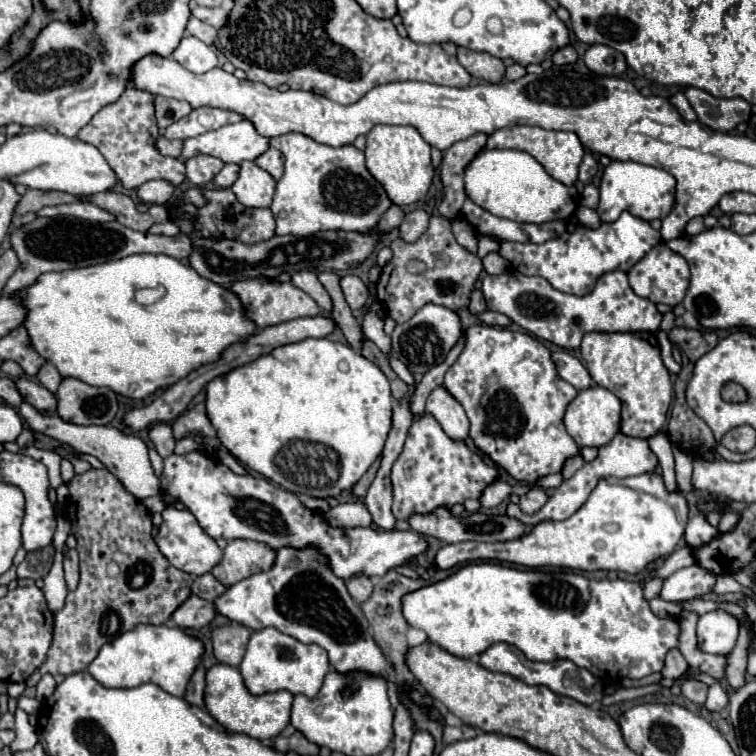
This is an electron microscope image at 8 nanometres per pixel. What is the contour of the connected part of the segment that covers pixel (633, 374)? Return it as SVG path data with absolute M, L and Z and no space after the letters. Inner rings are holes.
M586 333L580 351L594 383L612 391L622 401L620 431L642 439L656 435L666 421L674 391L656 337L650 333Z

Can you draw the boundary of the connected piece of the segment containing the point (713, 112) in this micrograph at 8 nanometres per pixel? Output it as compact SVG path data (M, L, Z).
M688 87L684 95L694 107L698 121L714 131L728 133L750 119L750 103L742 101L742 97L718 99L696 87Z

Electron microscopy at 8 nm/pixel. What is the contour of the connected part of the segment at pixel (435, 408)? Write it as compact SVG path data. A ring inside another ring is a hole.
M438 387L430 393L426 401L426 411L434 415L434 419L442 425L444 433L454 441L464 441L470 431L470 421L462 409L462 405L444 389Z

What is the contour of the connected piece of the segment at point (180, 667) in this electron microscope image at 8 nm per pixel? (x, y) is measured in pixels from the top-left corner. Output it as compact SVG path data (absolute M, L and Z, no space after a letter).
M138 625L130 633L106 643L88 665L88 673L104 687L132 689L142 683L154 683L174 697L184 697L188 681L200 665L202 651L204 645L198 639L188 637L174 625Z

